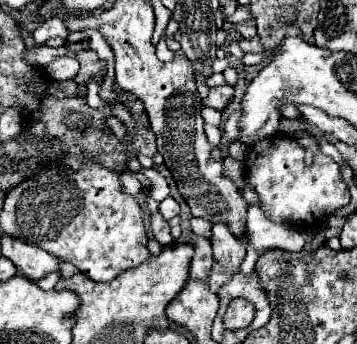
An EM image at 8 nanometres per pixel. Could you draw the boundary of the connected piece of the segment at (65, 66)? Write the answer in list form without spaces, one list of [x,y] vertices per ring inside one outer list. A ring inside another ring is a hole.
[[[60,57],[60,59],[54,59],[50,63],[50,71],[54,73],[54,77],[60,77],[62,81],[64,79],[72,79],[78,73],[78,59],[76,57]]]

